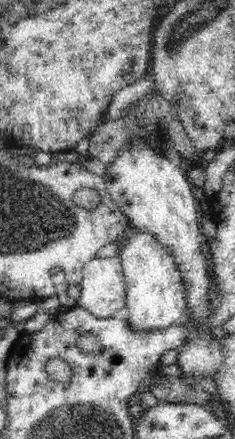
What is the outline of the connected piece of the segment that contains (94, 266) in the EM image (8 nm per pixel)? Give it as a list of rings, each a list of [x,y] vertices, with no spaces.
[[[119,256],[112,258],[95,258],[83,268],[80,298],[76,306],[86,308],[93,316],[100,319],[111,318],[117,311],[125,309],[127,281],[122,270]]]

